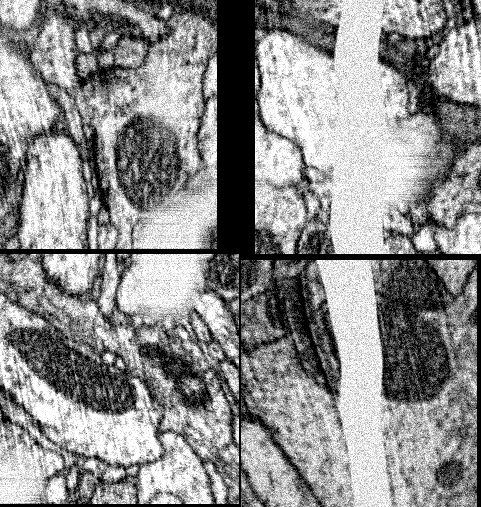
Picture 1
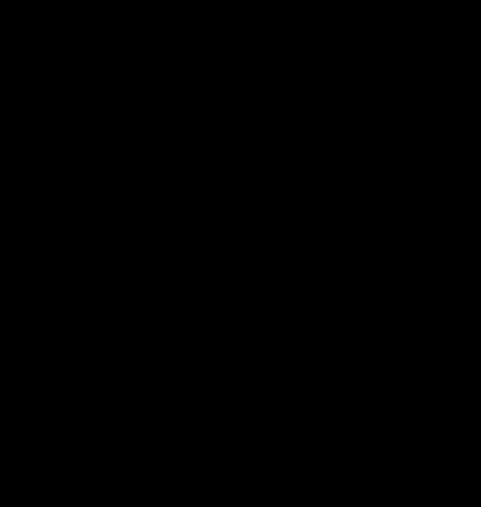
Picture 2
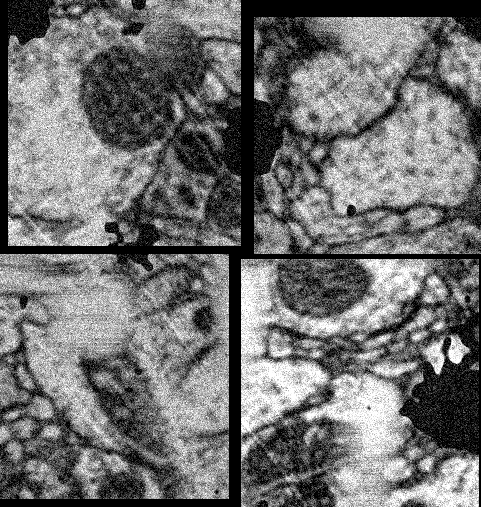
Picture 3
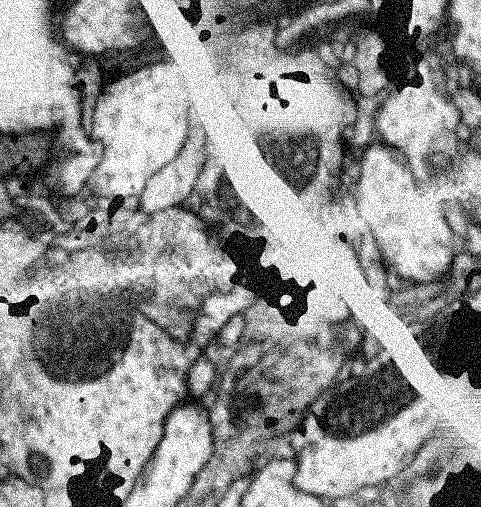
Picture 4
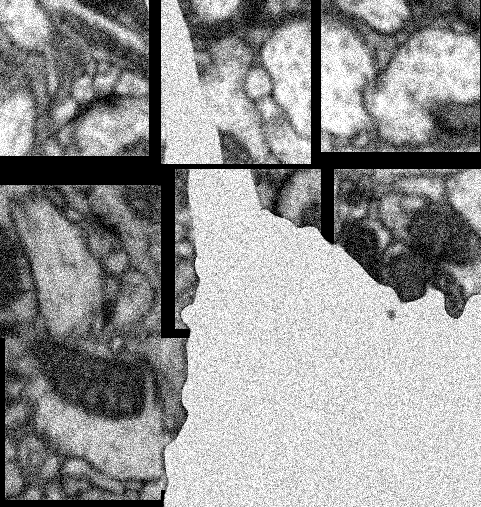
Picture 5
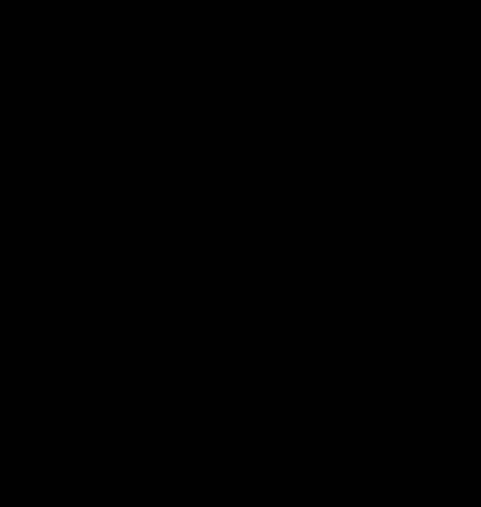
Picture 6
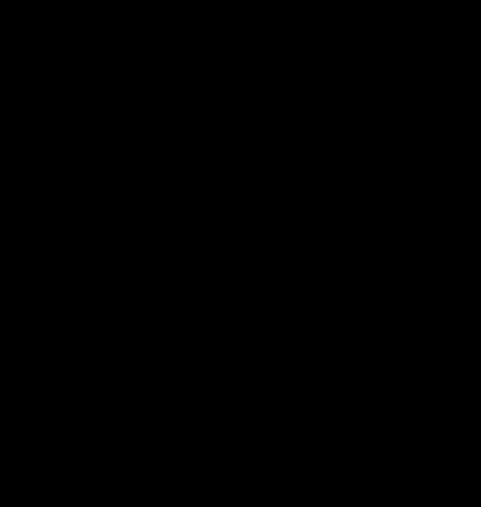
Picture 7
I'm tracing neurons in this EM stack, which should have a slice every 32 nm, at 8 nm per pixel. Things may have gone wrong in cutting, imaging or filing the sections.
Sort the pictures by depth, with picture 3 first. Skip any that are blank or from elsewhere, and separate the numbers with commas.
3, 5, 4, 1

